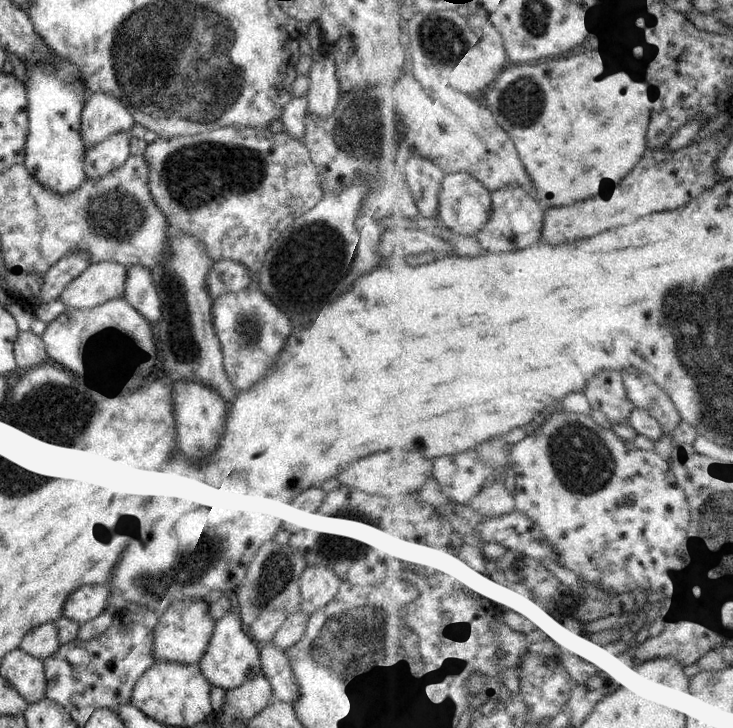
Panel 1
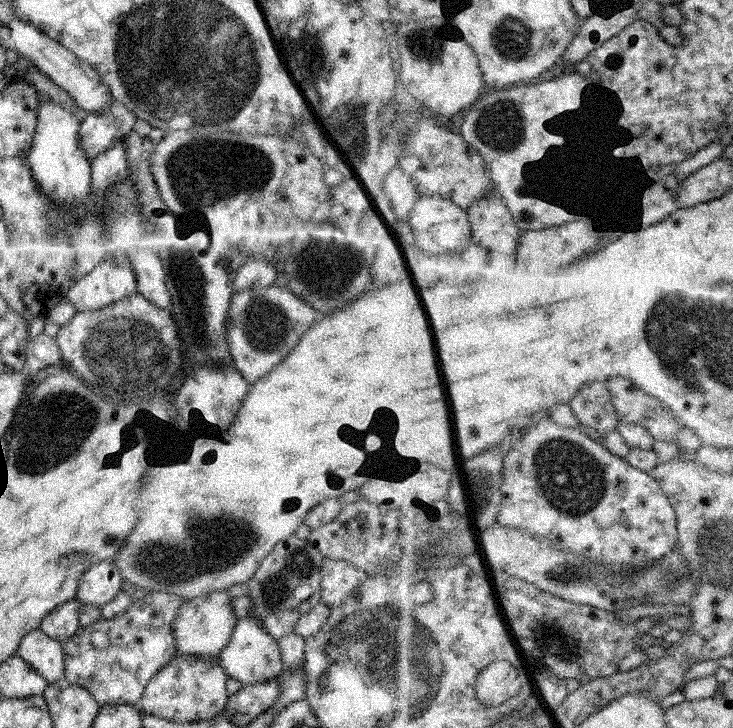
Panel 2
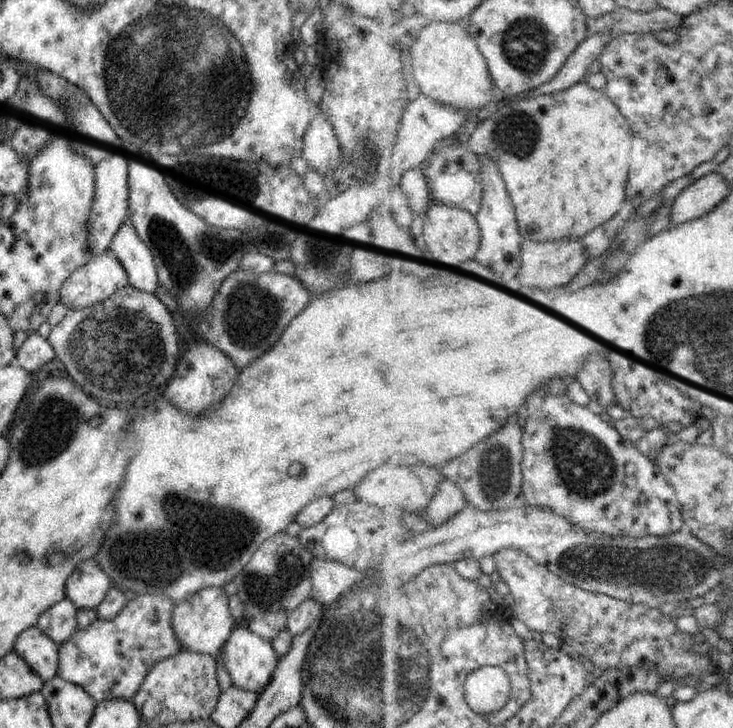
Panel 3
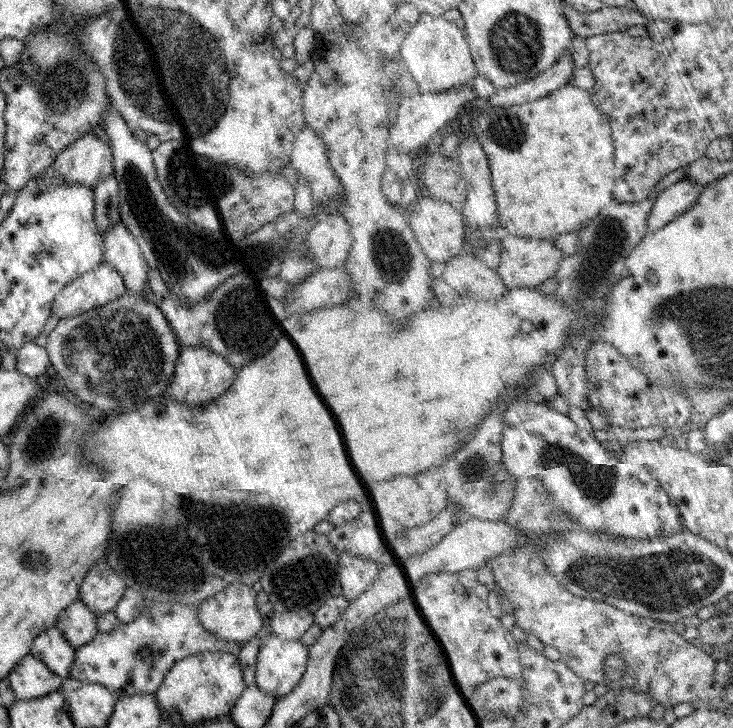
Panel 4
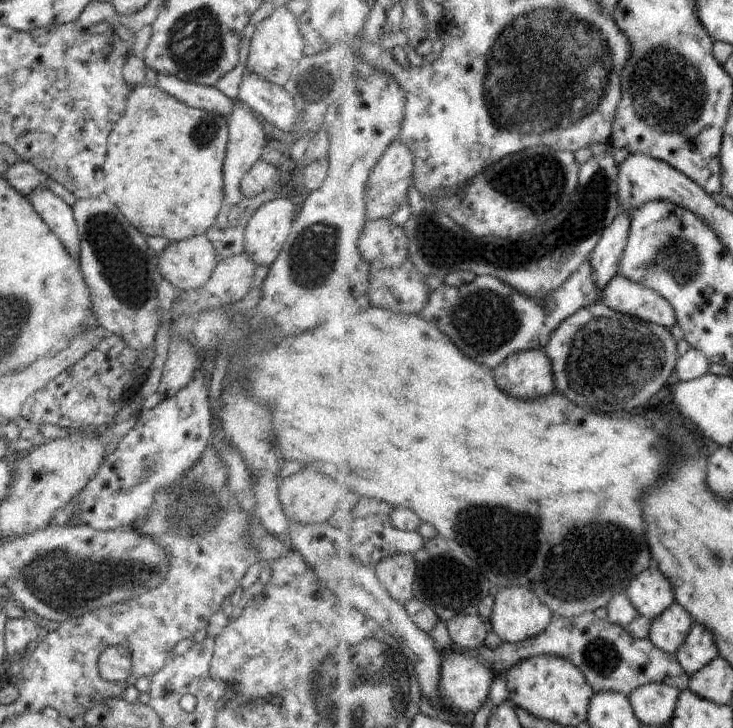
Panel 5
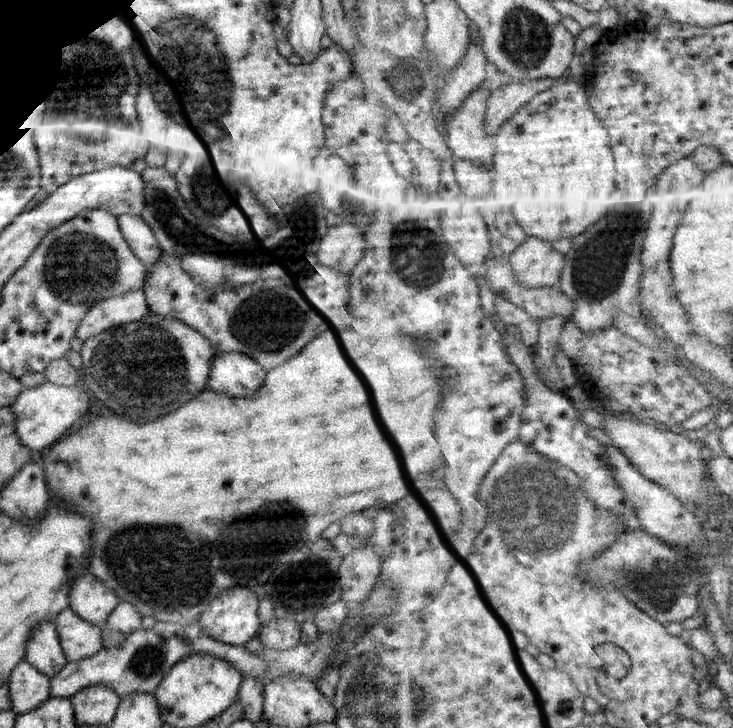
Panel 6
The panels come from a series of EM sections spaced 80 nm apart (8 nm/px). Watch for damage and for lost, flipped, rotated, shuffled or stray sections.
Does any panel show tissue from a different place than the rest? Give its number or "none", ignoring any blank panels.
none

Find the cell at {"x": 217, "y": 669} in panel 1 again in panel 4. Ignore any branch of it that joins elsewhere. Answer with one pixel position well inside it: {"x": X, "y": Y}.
{"x": 281, "y": 663}

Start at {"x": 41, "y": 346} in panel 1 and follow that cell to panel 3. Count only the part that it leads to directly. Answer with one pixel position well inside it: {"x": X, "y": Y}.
{"x": 35, "y": 353}

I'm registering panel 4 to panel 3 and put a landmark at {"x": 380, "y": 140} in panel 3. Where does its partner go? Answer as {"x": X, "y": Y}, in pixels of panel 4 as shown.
{"x": 365, "y": 134}

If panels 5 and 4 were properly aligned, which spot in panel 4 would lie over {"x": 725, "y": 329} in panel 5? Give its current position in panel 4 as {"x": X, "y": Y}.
{"x": 3, "y": 326}

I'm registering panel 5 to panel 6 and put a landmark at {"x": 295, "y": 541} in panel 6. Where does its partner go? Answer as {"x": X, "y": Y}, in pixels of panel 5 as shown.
{"x": 456, "y": 537}

